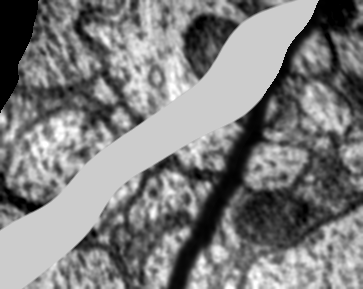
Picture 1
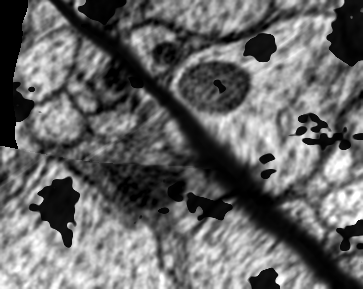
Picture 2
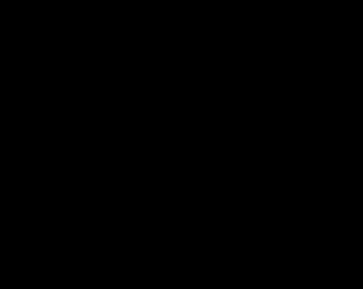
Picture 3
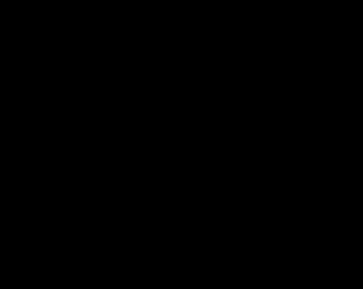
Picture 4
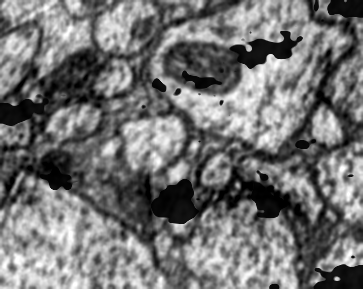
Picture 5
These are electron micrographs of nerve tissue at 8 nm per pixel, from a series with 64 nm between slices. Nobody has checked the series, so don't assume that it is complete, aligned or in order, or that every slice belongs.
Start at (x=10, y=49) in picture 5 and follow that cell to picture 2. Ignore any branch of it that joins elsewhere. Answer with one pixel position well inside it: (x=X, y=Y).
(x=32, y=74)

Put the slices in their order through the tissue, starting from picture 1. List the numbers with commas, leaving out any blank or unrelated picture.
1, 2, 5

